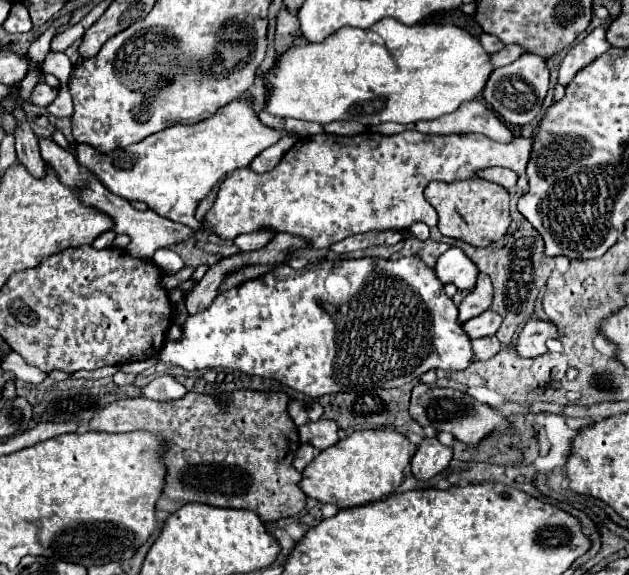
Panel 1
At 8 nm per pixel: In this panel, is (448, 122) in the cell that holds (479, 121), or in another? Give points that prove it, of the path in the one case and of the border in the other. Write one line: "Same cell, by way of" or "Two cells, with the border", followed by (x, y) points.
Same cell, by way of (464, 126)

